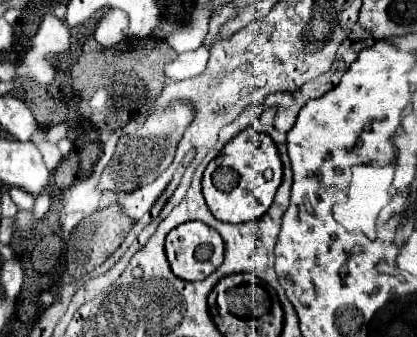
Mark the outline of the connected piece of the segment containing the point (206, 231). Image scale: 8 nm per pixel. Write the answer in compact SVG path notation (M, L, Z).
M185 222L173 228L165 240L165 254L167 254L173 274L187 282L205 280L211 272L215 272L223 262L223 252L225 252L225 244L221 236L213 228L201 222Z

